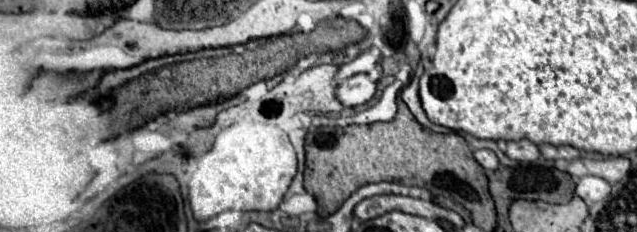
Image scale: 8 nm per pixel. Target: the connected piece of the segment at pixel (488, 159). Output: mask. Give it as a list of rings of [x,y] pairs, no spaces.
[[[490,149],[474,151],[474,157],[476,157],[476,161],[478,161],[484,169],[498,169],[498,165],[500,165],[500,161],[498,161],[496,153],[494,153],[494,151],[490,151]]]

